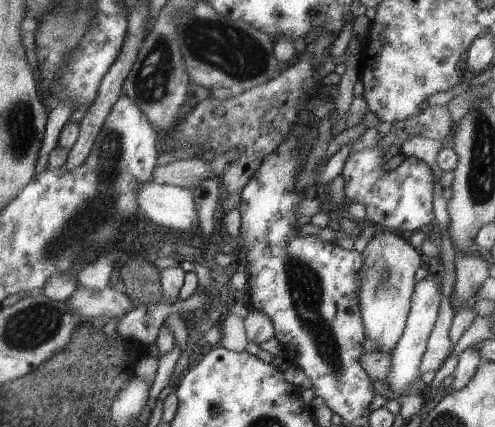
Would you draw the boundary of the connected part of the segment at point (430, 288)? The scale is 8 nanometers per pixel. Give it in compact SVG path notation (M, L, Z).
M439 273L426 274L419 282L415 283L410 301L406 323L397 344L391 349L389 374L384 380L385 384L389 386L397 397L408 396L408 390L417 380L419 361L426 347L426 340L437 319L439 304L445 301L445 298L441 295Z

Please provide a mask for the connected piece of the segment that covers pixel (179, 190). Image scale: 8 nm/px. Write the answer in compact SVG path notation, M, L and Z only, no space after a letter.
M150 181L138 189L136 198L138 208L159 227L187 234L197 226L197 208L189 189Z

